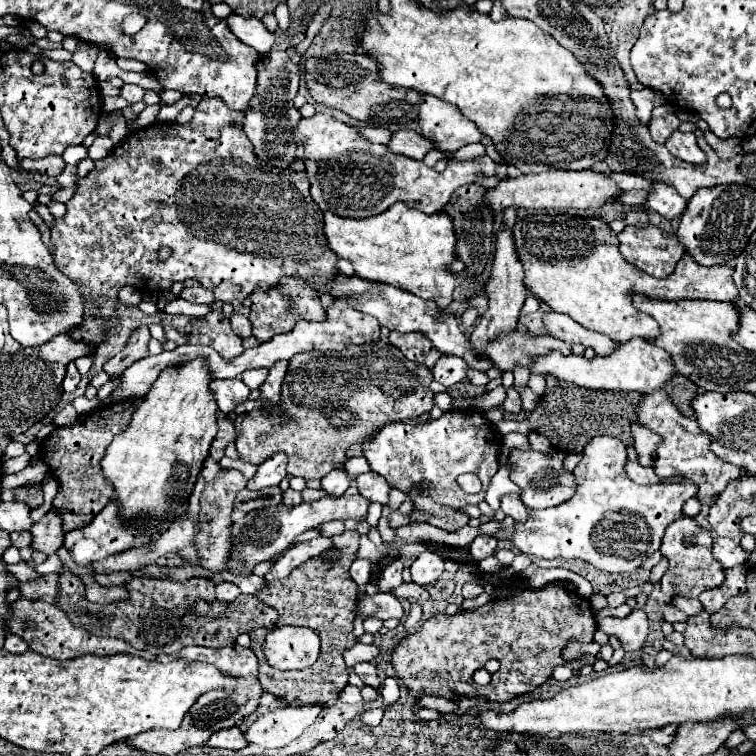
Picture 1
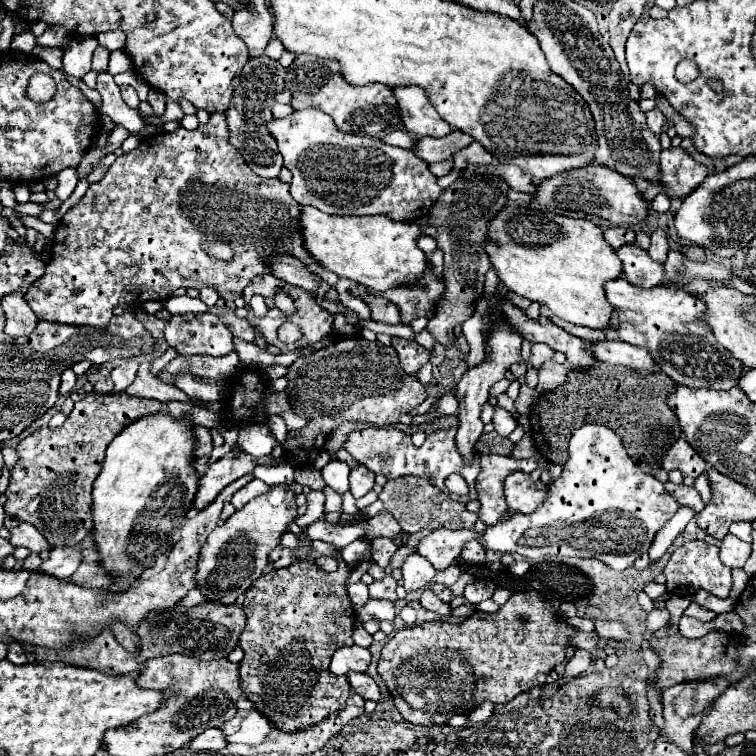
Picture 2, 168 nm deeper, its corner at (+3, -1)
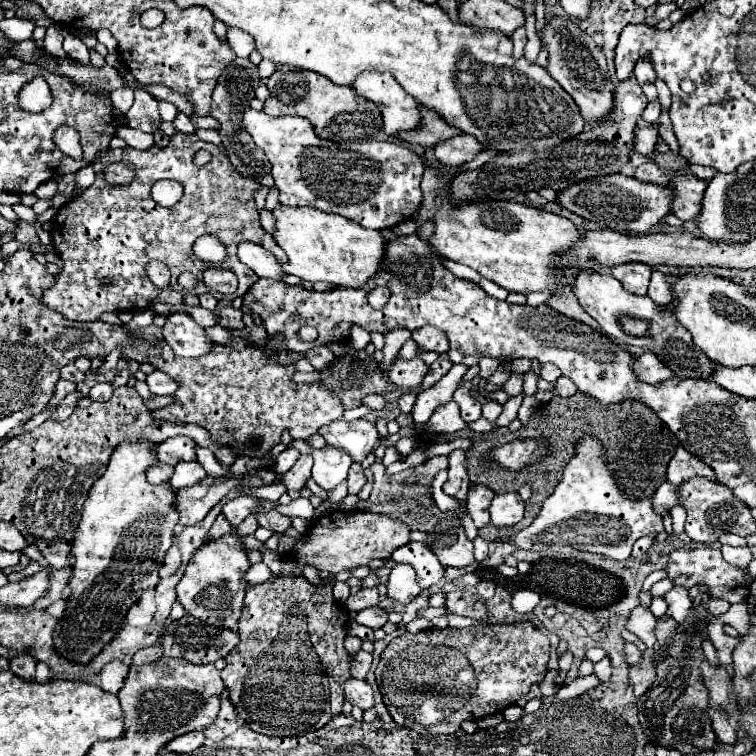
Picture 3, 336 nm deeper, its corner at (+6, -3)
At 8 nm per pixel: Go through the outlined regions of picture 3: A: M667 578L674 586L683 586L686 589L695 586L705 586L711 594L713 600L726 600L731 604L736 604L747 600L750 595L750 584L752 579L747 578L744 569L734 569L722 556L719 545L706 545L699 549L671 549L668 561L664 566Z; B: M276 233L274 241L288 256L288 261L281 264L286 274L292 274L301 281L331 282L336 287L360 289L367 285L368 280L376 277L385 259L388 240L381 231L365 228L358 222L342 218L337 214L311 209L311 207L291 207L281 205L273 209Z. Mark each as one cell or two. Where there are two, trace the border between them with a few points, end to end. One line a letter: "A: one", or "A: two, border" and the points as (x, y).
A: one
B: one

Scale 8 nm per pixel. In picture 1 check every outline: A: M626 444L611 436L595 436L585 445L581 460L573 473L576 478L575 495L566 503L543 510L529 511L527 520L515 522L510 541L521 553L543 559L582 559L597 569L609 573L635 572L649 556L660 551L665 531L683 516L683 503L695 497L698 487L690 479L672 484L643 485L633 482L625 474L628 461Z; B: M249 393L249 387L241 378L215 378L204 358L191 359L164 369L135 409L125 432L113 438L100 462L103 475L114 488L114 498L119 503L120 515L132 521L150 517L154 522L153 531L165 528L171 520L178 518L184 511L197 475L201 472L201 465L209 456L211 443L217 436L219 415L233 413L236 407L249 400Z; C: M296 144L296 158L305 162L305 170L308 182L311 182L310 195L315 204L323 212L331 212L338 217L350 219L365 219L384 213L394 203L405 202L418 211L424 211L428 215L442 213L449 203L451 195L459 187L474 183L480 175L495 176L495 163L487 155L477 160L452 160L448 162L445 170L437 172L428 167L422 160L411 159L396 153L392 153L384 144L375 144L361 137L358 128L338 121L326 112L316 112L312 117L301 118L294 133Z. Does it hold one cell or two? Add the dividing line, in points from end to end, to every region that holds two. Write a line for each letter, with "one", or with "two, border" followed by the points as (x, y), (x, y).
A: one
B: two, border (216, 378), (209, 386), (214, 395), (219, 414)
C: one

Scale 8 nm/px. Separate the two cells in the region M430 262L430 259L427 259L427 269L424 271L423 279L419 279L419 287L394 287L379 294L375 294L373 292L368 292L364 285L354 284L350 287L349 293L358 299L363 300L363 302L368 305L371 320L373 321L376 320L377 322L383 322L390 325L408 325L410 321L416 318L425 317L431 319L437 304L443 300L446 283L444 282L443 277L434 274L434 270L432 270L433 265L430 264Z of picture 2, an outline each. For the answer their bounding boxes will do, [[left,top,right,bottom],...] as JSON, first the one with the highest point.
[[379,259,446,325],[349,284,400,325]]

